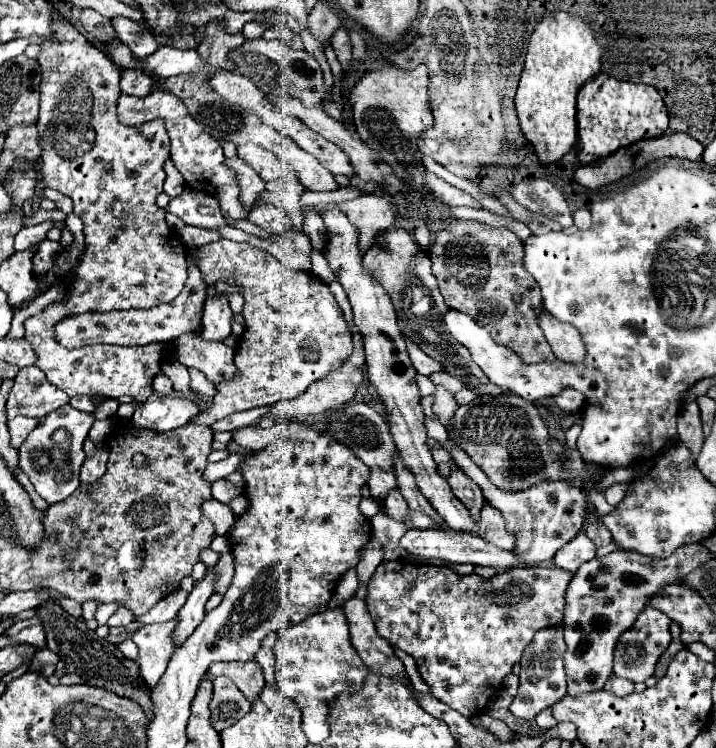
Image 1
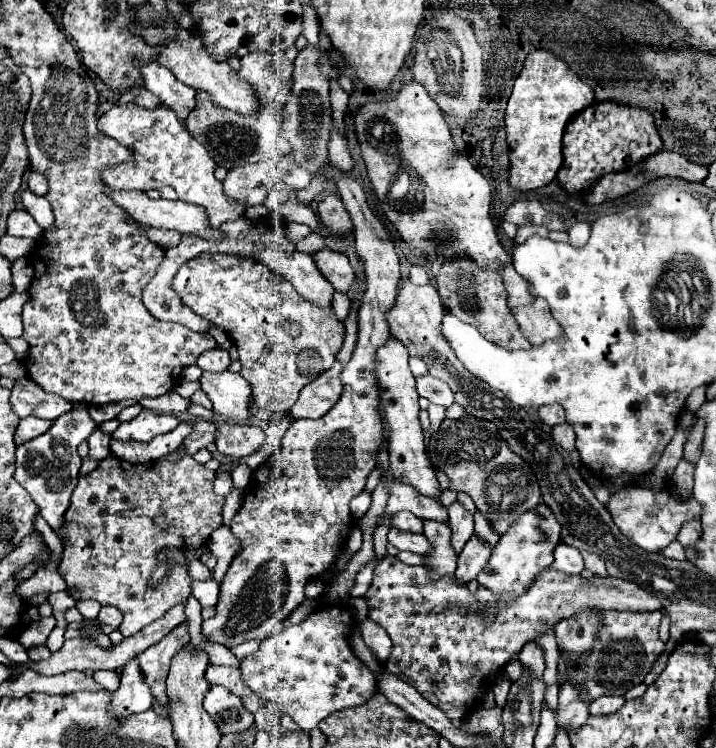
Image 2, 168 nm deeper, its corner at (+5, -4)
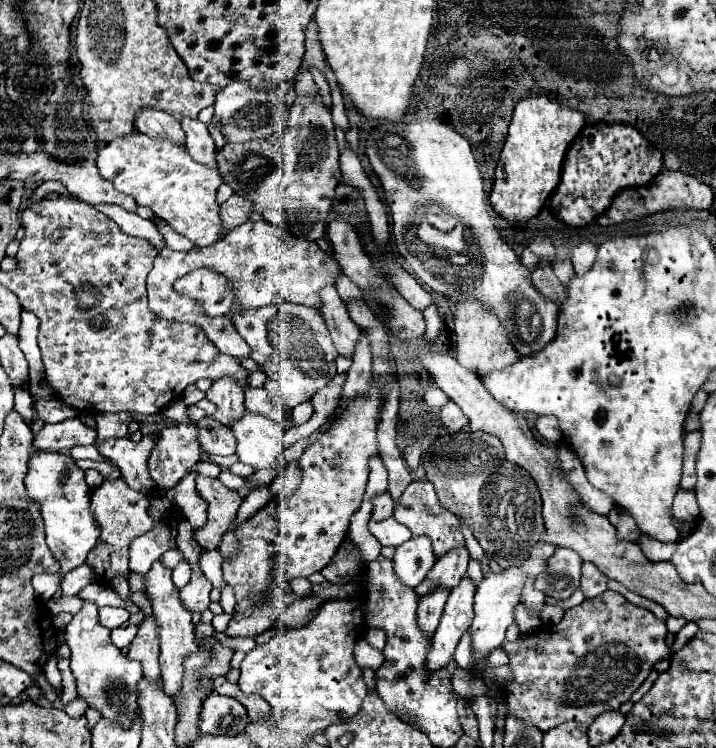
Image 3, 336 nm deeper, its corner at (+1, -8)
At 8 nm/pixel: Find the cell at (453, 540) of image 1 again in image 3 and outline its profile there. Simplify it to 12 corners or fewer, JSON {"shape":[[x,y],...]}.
{"shape":[[393,517],[371,521],[369,531],[381,545],[399,547],[411,531]]}

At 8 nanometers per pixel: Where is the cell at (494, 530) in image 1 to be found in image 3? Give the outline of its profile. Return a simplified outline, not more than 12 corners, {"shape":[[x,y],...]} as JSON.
{"shape":[[473,583],[451,591],[427,653],[427,673],[445,667],[473,621]]}

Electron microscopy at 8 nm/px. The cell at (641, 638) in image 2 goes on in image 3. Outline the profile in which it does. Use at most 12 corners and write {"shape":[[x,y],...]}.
{"shape":[[615,591],[503,641],[509,715],[549,731],[619,709],[669,659]]}

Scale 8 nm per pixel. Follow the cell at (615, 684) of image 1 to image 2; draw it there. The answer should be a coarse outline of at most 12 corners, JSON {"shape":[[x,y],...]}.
{"shape":[[603,695],[589,705],[591,715],[607,715],[625,703],[623,695]]}

